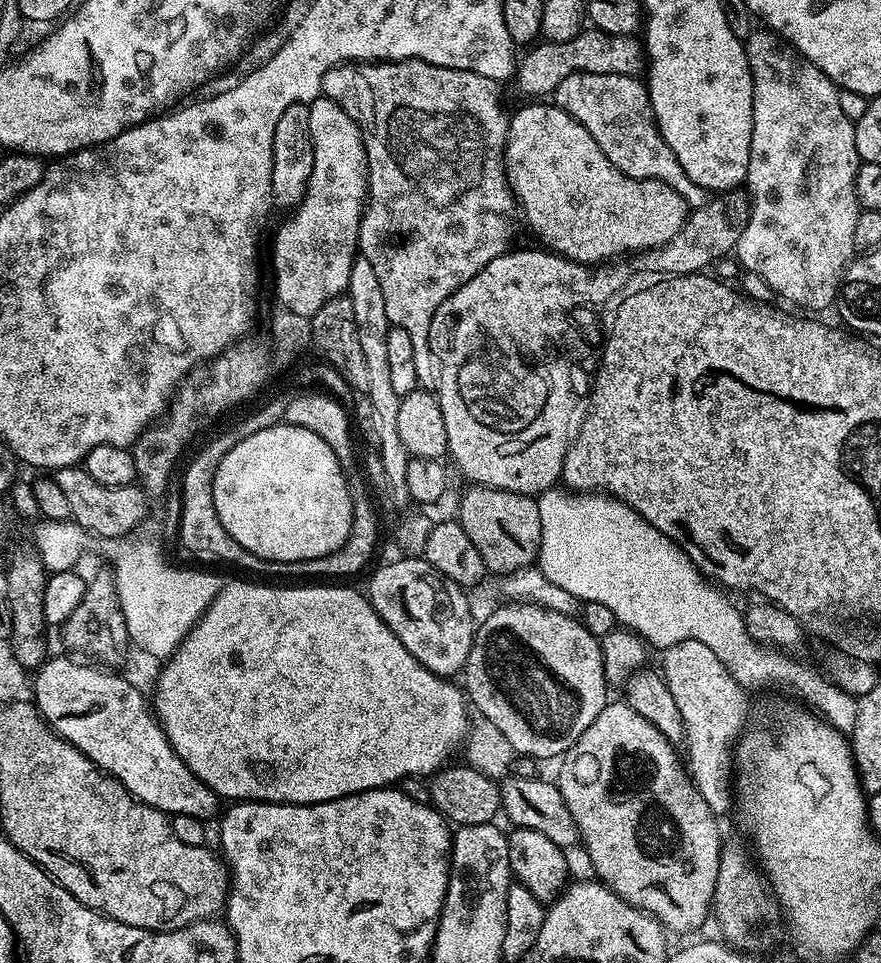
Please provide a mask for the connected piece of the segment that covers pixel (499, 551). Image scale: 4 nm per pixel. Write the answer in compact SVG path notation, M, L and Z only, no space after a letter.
M472 484L460 496L458 523L462 526L462 530L466 530L470 542L474 542L478 554L482 554L482 562L489 573L507 574L531 568L537 563L542 542L542 518L533 497L501 488L488 488L485 484Z

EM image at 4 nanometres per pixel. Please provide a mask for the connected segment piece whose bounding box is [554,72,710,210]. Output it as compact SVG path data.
M575 72L556 87L554 103L582 126L586 126L586 130L590 130L590 138L598 142L602 154L606 154L606 158L610 158L610 162L622 170L622 174L639 180L661 180L685 200L689 209L700 208L708 203L710 194L689 178L678 158L674 158L674 150L666 146L648 101L647 87L637 77Z

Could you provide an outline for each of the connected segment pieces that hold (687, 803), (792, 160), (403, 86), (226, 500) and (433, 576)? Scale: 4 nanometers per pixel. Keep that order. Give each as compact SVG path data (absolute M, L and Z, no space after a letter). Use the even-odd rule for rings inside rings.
M627 702L619 703L605 704L604 709L598 714L598 718L594 718L594 722L590 722L590 726L586 726L586 730L582 730L578 742L574 742L574 746L564 753L562 757L564 765L560 768L558 787L574 818L576 829L580 831L580 844L588 851L588 860L592 863L593 870L596 871L593 872L595 879L599 880L601 884L608 885L614 894L618 894L630 906L656 917L659 924L669 933L692 932L707 916L709 919L712 908L722 851L720 824L716 821L719 819L717 813L712 812L710 806L706 806L706 798L702 798L702 794L692 783L689 769L682 763L681 753L679 756L673 744L657 728L650 726L650 722L646 722L646 718L642 718L642 714L638 714L638 710L634 710Z
M759 30L746 36L744 49L748 65L752 71L752 81L754 82L754 122L752 123L752 137L750 138L750 162L748 163L748 178L746 181L747 191L750 193L751 212L745 229L742 230L741 237L734 249L734 256L740 259L741 269L744 272L756 272L770 286L777 297L789 300L792 304L797 304L800 308L828 308L837 303L838 293L844 279L844 269L852 263L856 247L854 246L854 222L858 222L858 214L862 211L856 191L854 190L854 178L858 174L861 166L861 158L856 149L854 134L856 125L853 117L848 117L844 113L844 108L840 105L841 93L830 77L822 74L818 66L814 66L805 60L787 40L781 40L775 32L771 30Z
M398 60L395 62L341 64L328 72L328 88L323 91L323 95L338 102L338 106L342 106L342 110L346 110L346 114L350 114L350 118L354 118L358 127L364 124L360 133L362 138L368 136L368 146L365 150L366 154L372 152L372 163L368 165L368 198L364 205L364 217L360 220L358 252L374 268L375 277L378 278L378 283L382 288L389 325L406 330L406 334L410 334L410 343L414 346L414 371L418 374L416 383L425 390L435 389L440 382L440 364L436 361L436 356L428 341L428 331L430 330L430 322L434 318L434 310L438 310L438 306L442 306L442 302L446 302L446 298L450 298L450 294L454 294L463 284L470 282L470 278L474 278L474 274L478 274L478 270L482 270L482 266L494 262L494 258L498 258L513 247L512 235L516 232L516 224L512 221L514 197L512 188L508 185L508 176L504 173L504 143L508 141L510 116L507 111L504 113L504 108L500 105L500 88L501 85L497 81L486 78L482 74L474 74L470 70L428 64L425 60ZM442 206L444 206L444 262L440 260L440 252L434 250L434 242L432 242L434 214L440 214Z
M279 423L242 438L218 462L212 483L222 526L259 560L313 560L338 550L352 525L352 499L334 450L305 428Z
M399 558L393 564L384 564L368 580L366 595L372 609L418 658L422 666L441 678L452 678L463 669L470 654L474 635L472 608L468 605L469 593L453 580L447 580L423 558Z

